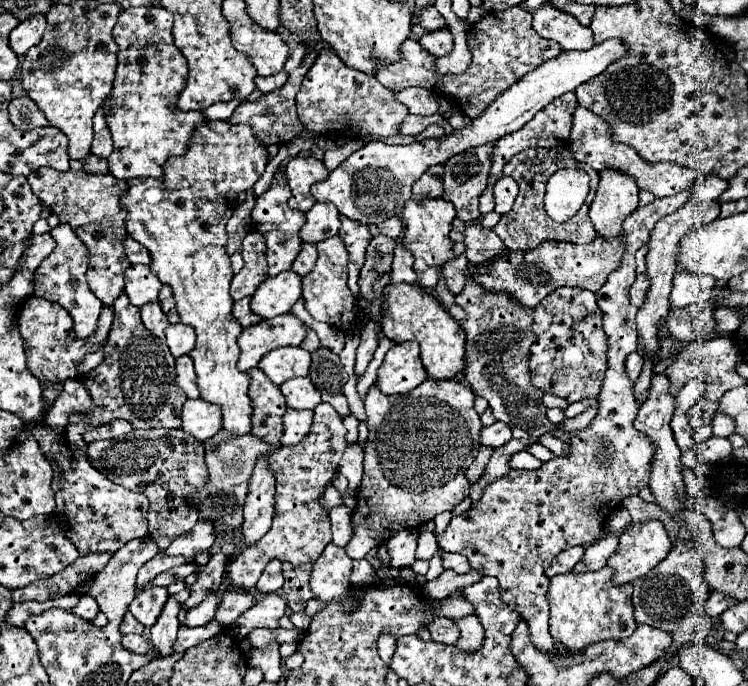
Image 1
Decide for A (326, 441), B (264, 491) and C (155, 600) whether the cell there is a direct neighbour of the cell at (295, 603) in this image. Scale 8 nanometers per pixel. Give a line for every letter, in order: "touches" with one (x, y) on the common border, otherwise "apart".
A: touches (297, 565)
B: apart
C: apart

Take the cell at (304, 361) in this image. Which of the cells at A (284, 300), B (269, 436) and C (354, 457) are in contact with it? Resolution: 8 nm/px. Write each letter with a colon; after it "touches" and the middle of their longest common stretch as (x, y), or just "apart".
A: apart
B: touches (267, 376)
C: apart

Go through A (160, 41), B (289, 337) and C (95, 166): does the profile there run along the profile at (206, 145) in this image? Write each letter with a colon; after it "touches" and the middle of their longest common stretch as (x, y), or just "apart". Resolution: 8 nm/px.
A: touches (168, 158)
B: touches (238, 353)
C: apart

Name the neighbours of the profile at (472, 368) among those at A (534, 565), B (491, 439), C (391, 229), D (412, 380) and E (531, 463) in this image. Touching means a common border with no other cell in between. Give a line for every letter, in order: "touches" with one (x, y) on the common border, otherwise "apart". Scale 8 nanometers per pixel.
A: touches (488, 484)
B: touches (511, 433)
C: apart
D: apart
E: touches (513, 455)

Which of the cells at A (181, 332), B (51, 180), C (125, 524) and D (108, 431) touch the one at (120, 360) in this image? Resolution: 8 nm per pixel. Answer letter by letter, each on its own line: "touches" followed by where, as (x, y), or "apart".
A: touches (169, 349)
B: touches (117, 297)
C: touches (74, 444)
D: touches (105, 424)

